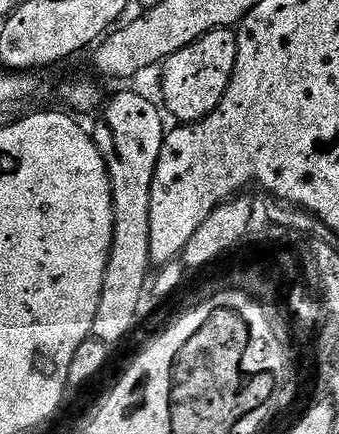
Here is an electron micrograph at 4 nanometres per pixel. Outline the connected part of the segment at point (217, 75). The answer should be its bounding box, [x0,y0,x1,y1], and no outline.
[161,28,237,123]

